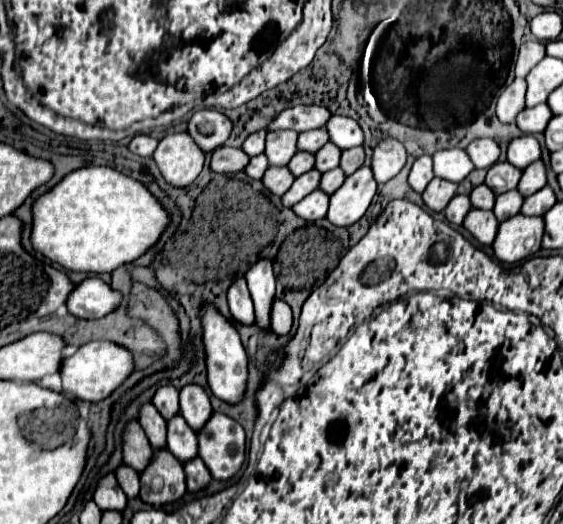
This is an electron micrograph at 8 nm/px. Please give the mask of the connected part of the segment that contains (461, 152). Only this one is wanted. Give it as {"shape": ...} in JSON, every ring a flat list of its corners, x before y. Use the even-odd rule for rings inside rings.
{"shape":[[466,149,436,151,432,159,434,159,434,175,440,179,448,179,452,183,460,183,474,169,474,165,468,159]]}

